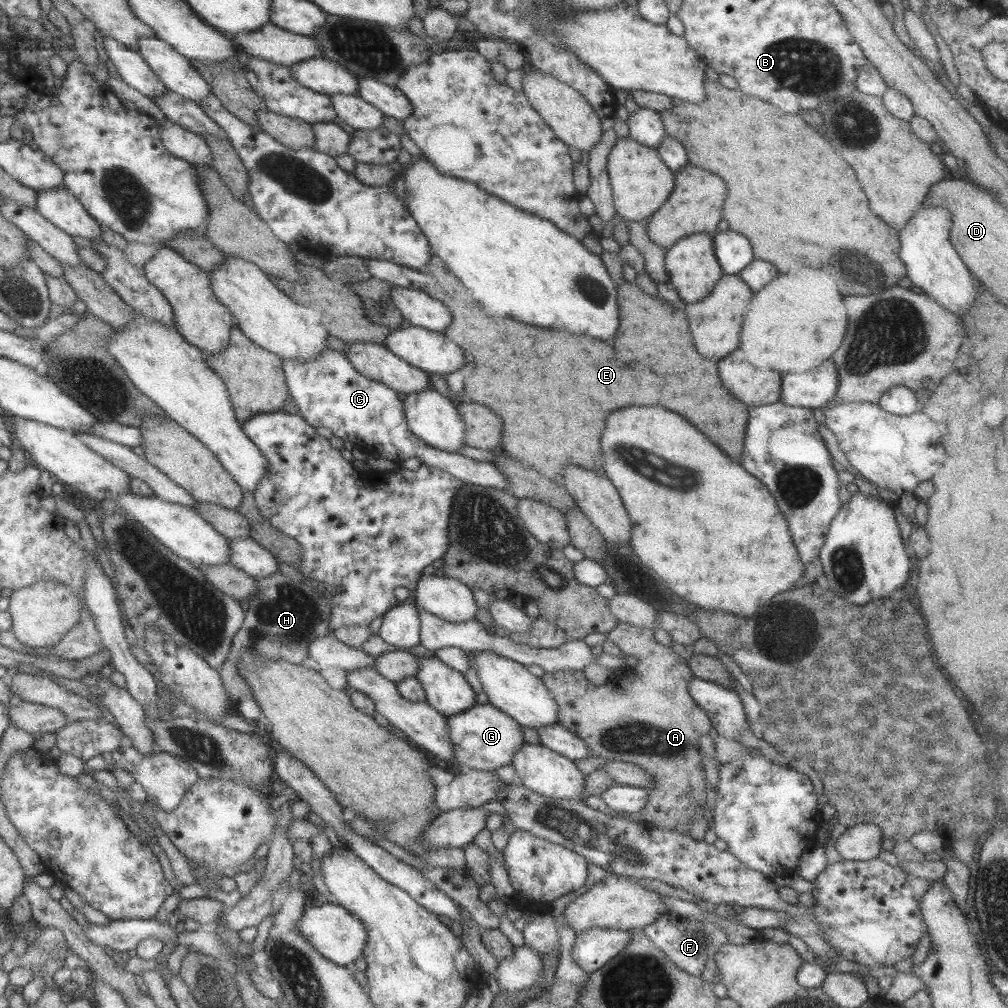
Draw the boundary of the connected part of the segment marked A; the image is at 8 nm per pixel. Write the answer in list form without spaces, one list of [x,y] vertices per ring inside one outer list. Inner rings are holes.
[[[617,621],[616,625],[609,631],[604,633],[606,639],[613,641],[623,652],[624,655],[630,655],[637,658],[637,664],[632,667],[626,667],[626,670],[623,670],[623,674],[615,680],[615,690],[611,690],[611,686],[603,686],[591,684],[587,682],[587,679],[584,677],[582,671],[567,671],[567,670],[557,670],[551,673],[544,673],[540,676],[541,682],[545,685],[545,688],[549,691],[549,694],[553,697],[553,700],[556,702],[557,710],[557,720],[559,724],[563,725],[563,728],[570,730],[573,734],[578,735],[578,737],[586,744],[586,747],[590,750],[592,754],[604,758],[605,761],[621,761],[629,762],[635,764],[642,768],[647,774],[652,776],[653,784],[651,790],[648,790],[647,794],[647,804],[643,806],[643,809],[640,810],[639,816],[643,818],[643,822],[647,823],[653,828],[661,828],[663,830],[677,831],[679,834],[690,834],[692,827],[693,817],[696,813],[696,810],[693,809],[693,806],[703,803],[705,801],[705,773],[703,773],[703,760],[701,755],[699,755],[699,749],[697,747],[697,739],[703,734],[712,734],[712,726],[710,725],[710,720],[707,718],[707,713],[699,708],[694,702],[693,699],[689,696],[688,693],[688,682],[692,676],[689,667],[687,667],[687,660],[685,655],[678,656],[677,653],[671,651],[667,646],[657,643],[653,639],[653,630],[645,627],[633,626],[621,621]]]

